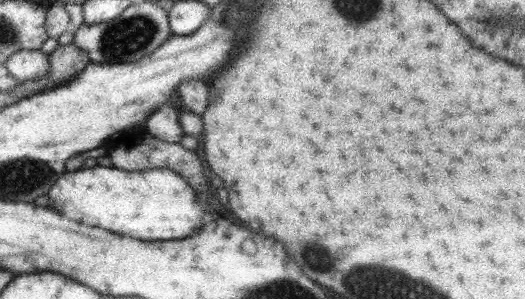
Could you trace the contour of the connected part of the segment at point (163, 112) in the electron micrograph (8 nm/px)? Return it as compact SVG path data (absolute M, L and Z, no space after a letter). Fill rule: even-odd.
M171 104L158 106L144 120L146 132L166 142L180 143L185 135L182 123L180 123L180 114L181 109L175 109Z

